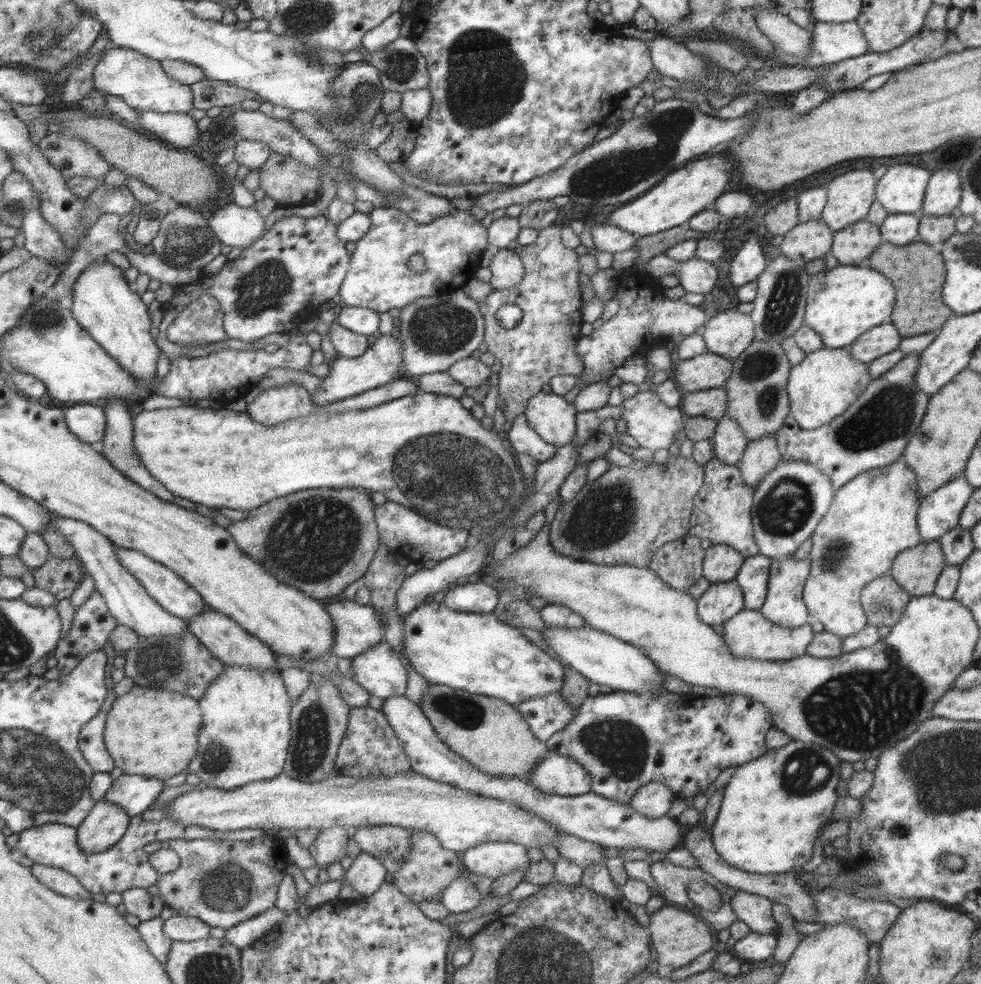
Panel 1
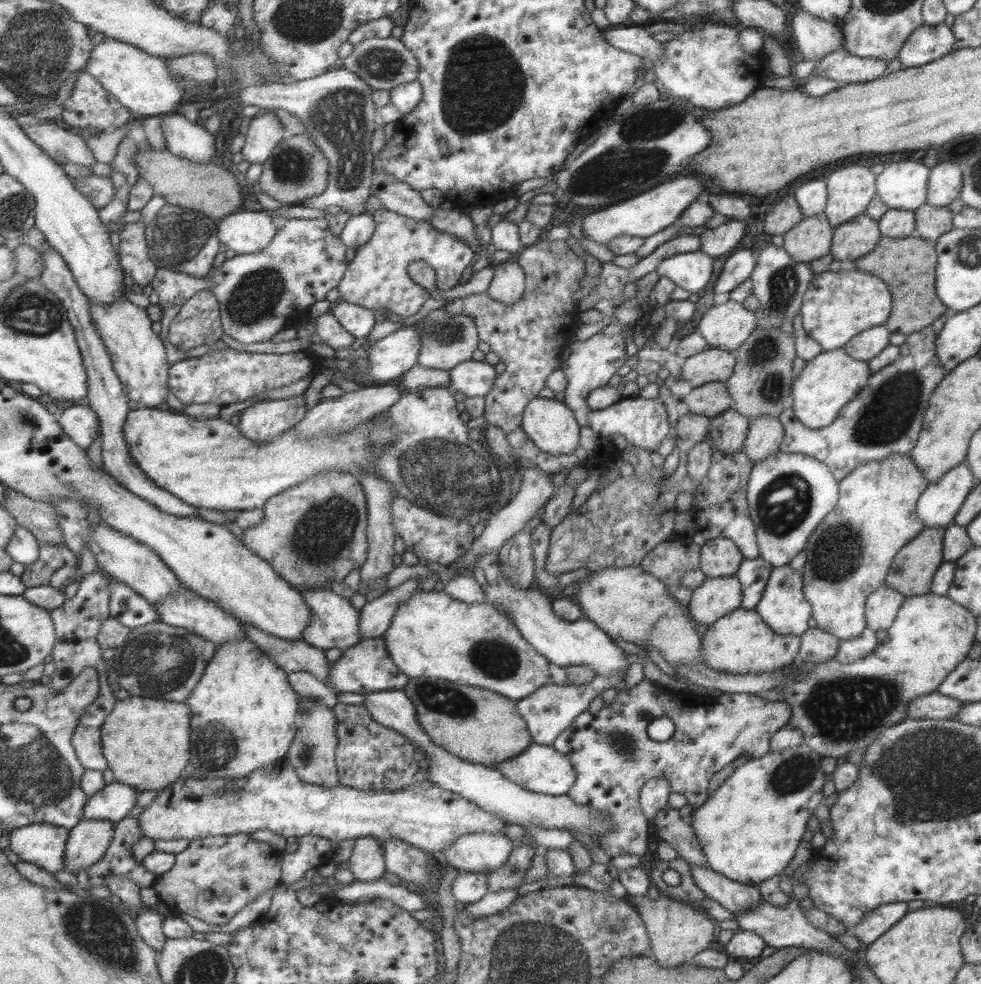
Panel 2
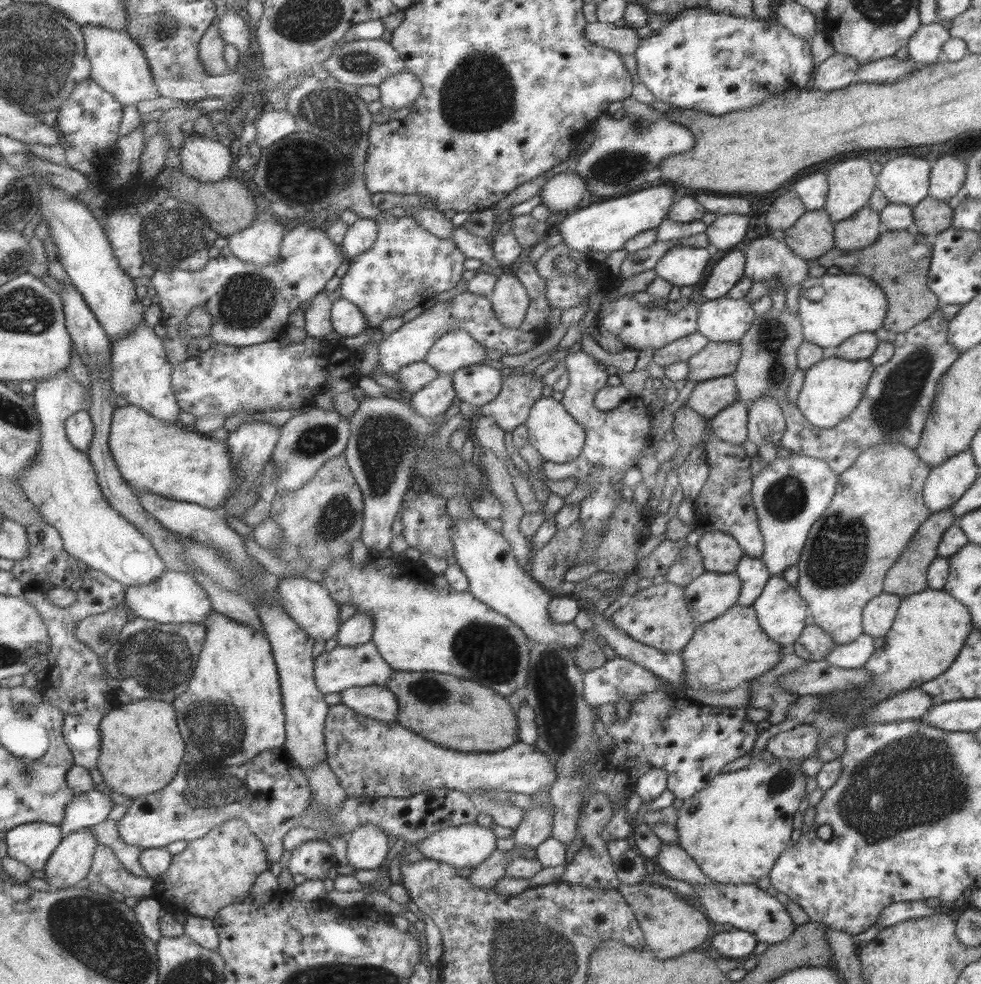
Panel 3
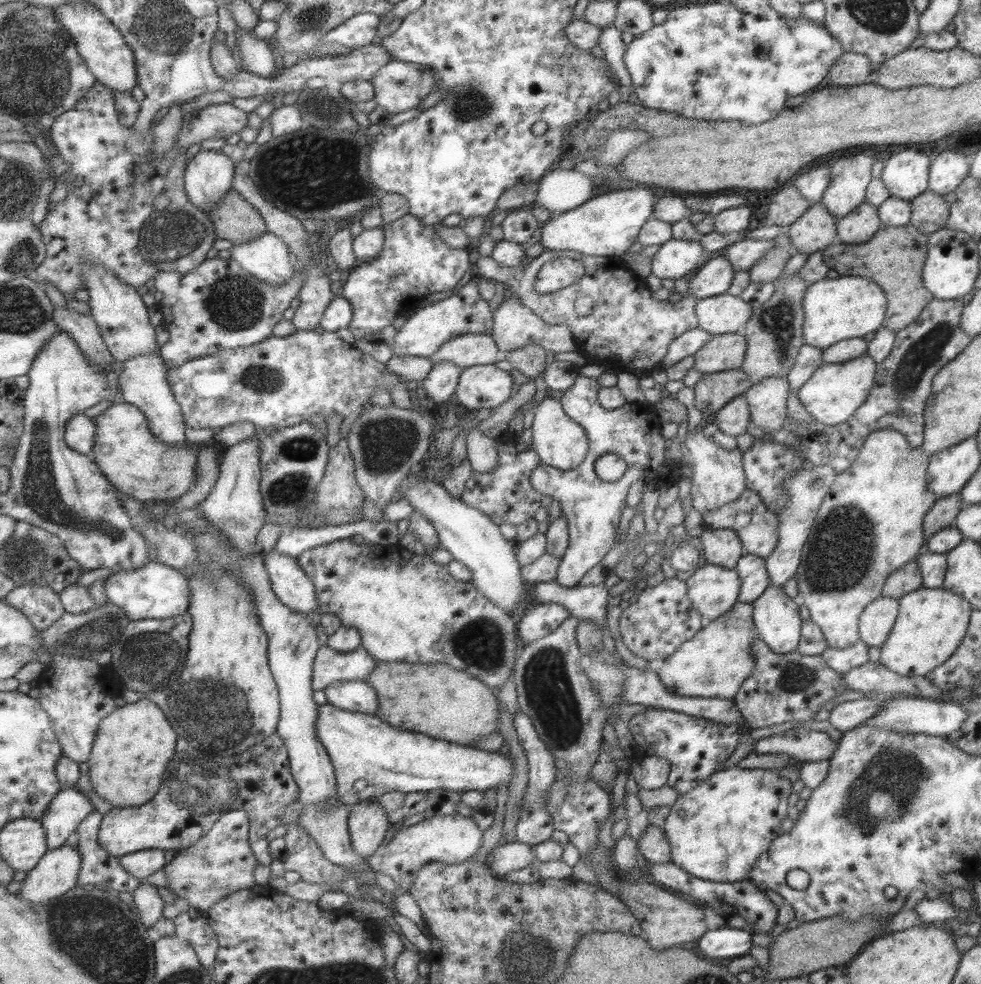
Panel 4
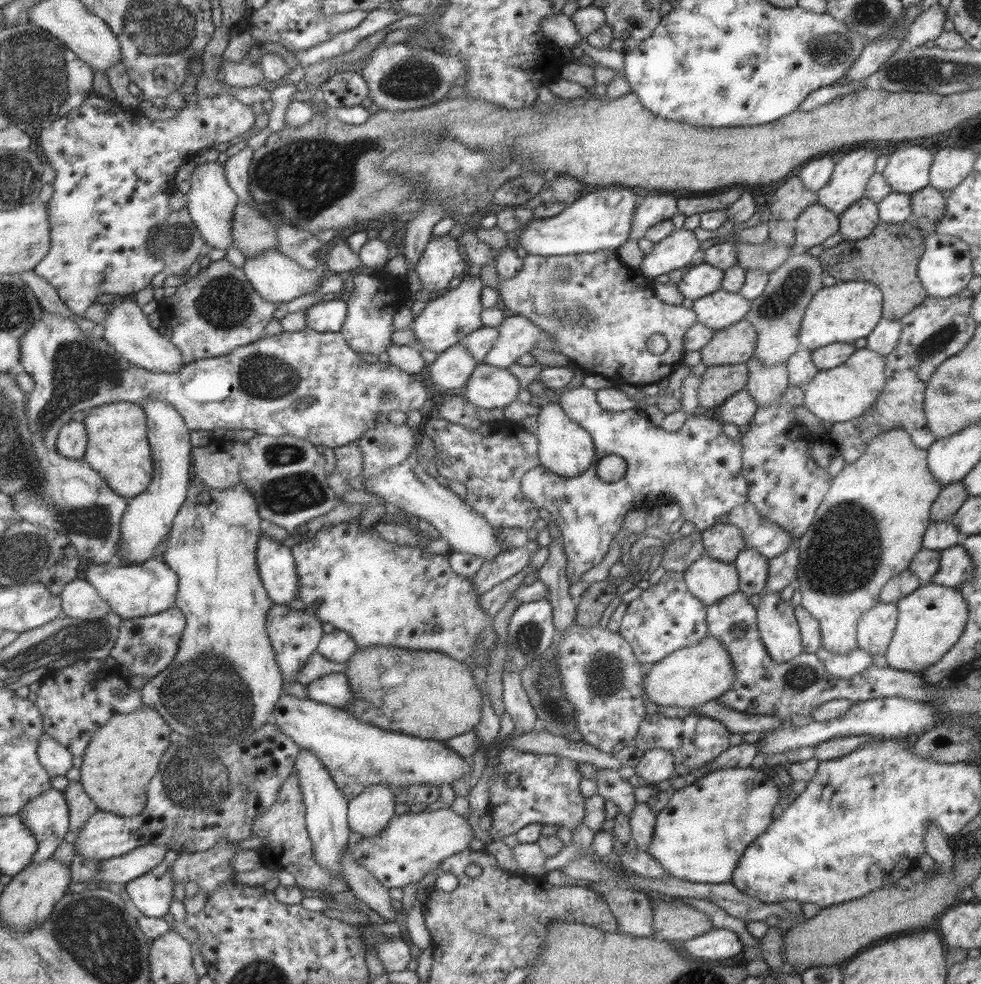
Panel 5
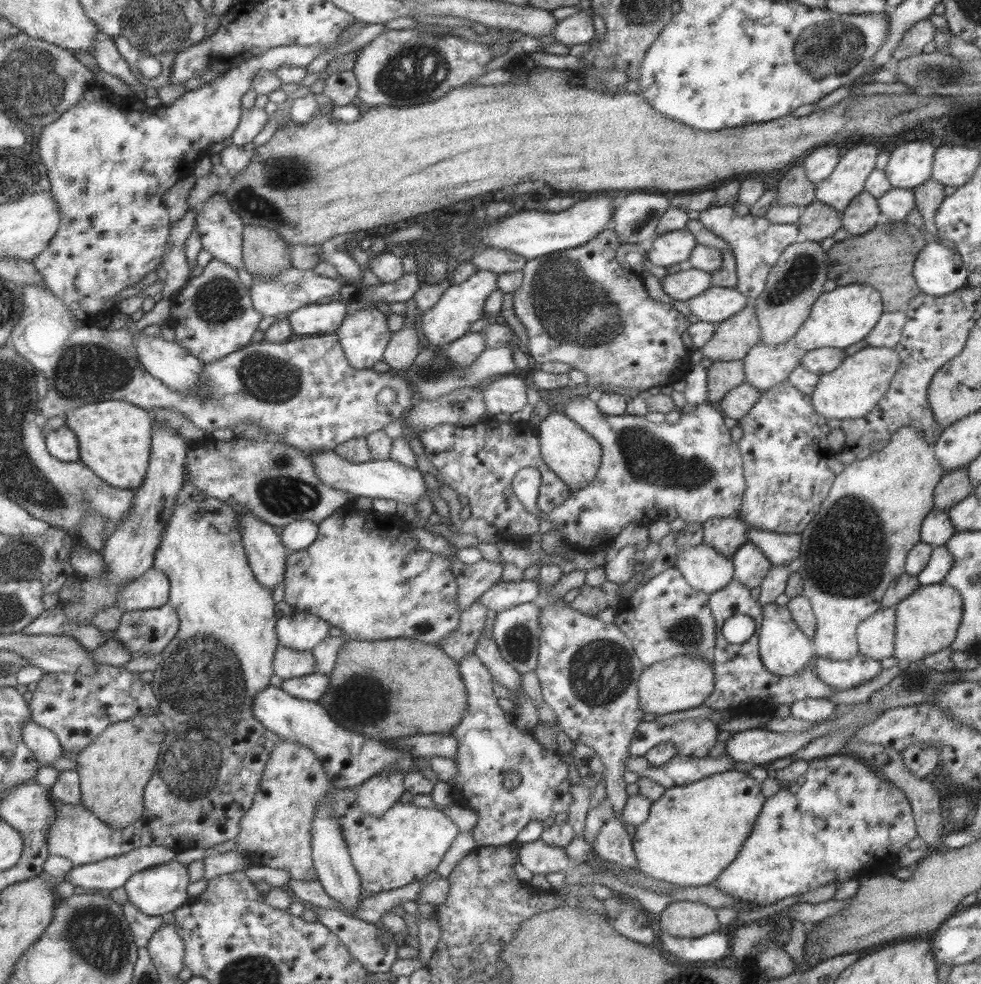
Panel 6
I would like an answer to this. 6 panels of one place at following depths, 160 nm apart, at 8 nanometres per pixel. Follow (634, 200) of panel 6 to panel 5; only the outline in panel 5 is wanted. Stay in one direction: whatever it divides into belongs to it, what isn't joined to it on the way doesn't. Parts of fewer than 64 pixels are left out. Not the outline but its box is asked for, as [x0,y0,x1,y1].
[628,196,678,241]

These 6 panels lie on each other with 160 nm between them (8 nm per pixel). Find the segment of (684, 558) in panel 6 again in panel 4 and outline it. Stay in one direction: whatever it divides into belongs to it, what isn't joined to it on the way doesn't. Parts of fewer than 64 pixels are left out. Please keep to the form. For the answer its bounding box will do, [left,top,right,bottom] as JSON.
[684,563,740,622]

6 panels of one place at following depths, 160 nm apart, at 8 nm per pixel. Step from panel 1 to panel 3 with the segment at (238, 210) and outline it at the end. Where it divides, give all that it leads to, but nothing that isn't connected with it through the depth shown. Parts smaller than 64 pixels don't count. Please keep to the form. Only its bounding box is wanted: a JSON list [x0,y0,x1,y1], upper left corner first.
[226,216,287,266]

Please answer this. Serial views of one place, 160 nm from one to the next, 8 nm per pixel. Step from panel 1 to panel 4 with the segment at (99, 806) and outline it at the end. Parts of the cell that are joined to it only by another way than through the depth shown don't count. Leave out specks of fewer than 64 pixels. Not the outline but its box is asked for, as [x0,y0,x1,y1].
[18,845,82,904]

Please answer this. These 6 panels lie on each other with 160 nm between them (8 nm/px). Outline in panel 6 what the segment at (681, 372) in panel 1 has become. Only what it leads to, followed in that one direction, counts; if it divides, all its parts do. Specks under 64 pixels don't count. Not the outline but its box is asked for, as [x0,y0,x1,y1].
[699,302,761,361]

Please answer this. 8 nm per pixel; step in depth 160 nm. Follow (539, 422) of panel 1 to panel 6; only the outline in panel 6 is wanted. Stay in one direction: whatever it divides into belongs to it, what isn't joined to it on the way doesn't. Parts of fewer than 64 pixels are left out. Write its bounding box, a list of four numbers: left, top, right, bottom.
[534,413,602,492]

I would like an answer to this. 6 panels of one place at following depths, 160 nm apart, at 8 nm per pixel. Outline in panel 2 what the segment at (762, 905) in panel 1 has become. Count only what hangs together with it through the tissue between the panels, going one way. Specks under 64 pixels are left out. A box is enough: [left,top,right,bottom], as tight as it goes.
[689,865,763,914]

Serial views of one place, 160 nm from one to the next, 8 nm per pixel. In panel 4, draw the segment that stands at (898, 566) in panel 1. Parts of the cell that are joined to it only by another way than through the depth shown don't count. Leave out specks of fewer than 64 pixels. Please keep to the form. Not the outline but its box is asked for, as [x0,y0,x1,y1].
[880,494,963,598]

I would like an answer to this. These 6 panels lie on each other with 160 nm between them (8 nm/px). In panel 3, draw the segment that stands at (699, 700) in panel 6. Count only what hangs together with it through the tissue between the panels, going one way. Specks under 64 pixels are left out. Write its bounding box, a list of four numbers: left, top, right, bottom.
[682,603,785,693]

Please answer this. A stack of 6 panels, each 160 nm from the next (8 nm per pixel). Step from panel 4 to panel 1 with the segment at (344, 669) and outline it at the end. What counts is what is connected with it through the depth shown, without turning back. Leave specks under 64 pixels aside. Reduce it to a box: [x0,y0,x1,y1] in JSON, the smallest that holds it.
[350,638,406,699]

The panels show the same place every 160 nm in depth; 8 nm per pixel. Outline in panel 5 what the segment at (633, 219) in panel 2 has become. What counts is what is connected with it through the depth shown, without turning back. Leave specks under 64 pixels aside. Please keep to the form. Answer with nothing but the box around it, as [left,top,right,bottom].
[511,188,640,256]

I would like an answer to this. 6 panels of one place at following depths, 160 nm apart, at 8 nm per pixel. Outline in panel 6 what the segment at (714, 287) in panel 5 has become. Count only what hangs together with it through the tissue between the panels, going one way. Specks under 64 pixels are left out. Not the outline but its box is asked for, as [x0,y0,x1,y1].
[659,266,710,301]

